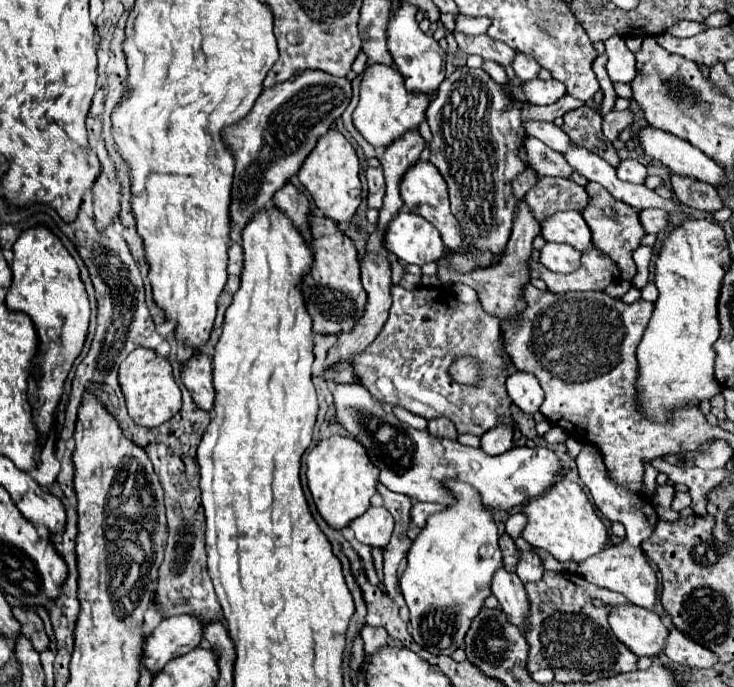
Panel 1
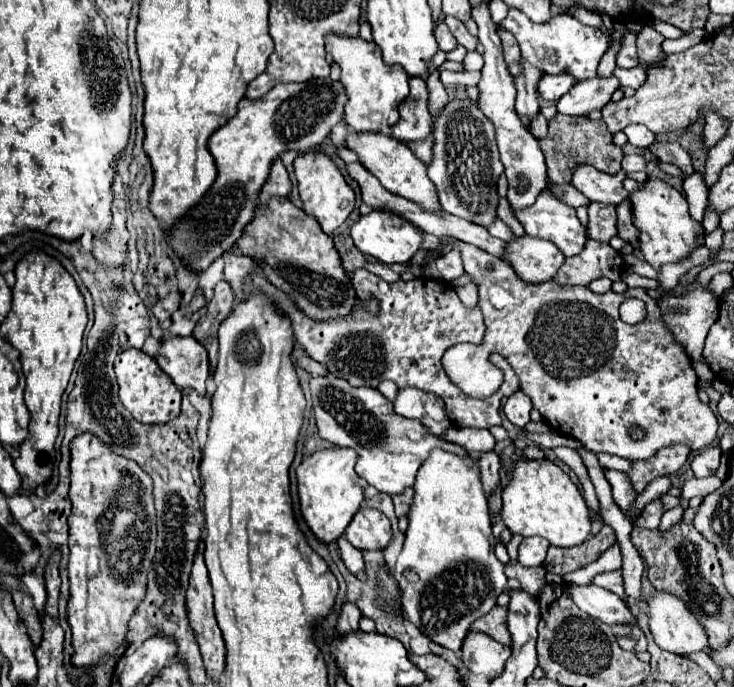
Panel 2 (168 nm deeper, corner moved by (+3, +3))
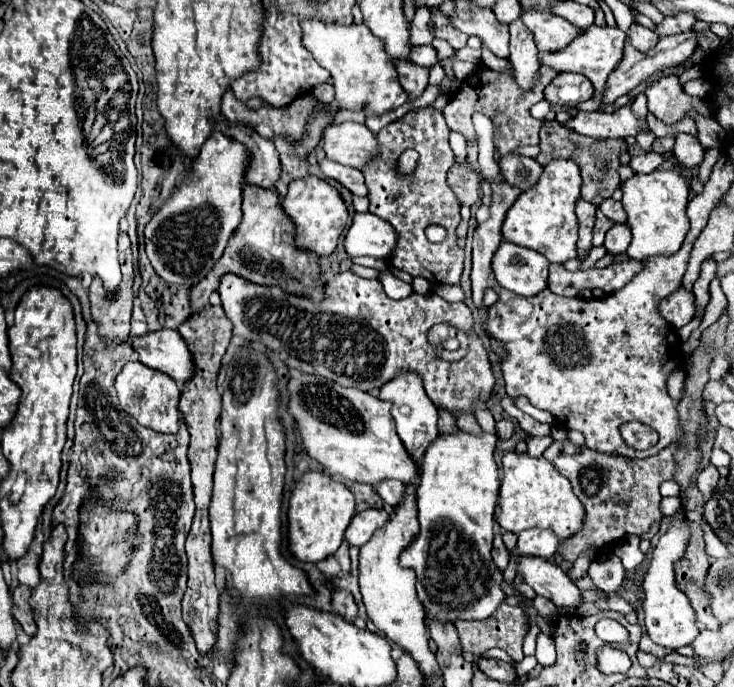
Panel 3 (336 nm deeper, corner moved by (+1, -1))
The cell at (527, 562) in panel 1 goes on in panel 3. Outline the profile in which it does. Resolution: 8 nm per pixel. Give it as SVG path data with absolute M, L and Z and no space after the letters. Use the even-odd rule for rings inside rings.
M524 530L518 534L516 552L524 556L550 558L556 554L558 538L548 530Z

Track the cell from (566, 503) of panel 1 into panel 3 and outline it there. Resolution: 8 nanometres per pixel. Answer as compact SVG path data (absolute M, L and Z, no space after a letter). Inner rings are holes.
M506 452L502 458L502 474L504 478L498 500L500 514L496 516L496 522L504 530L518 534L528 528L546 528L552 530L560 540L580 530L580 522L584 520L584 508L580 506L580 500L574 498L570 482L546 458Z

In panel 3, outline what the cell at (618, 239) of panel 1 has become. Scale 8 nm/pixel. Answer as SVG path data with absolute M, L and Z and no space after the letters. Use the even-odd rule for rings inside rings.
M596 210L596 224L594 224L594 238L592 238L594 246L600 246L604 242L604 236L610 226L612 226L612 222L608 218L604 218L604 214L600 210Z

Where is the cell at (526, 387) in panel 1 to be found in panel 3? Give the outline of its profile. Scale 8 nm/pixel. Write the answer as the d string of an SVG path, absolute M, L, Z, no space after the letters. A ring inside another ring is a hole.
M502 420L500 424L496 424L496 434L498 440L508 440L514 434L514 422L512 420Z

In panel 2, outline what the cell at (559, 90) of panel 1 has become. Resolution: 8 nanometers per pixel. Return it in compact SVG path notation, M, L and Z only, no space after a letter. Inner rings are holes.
M544 74L538 82L538 94L542 96L542 100L548 102L556 102L562 94L566 94L574 84L574 78L570 78L568 74L558 74L558 76L548 76Z

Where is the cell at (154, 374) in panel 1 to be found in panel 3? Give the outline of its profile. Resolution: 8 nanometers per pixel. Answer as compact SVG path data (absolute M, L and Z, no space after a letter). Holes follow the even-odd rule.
M126 362L122 372L116 378L116 392L118 392L118 402L122 410L130 416L134 416L142 426L162 432L162 434L176 434L178 432L178 422L180 422L180 412L176 410L176 404L180 400L180 388L172 378L166 374L160 374L158 370L146 368L140 362Z

